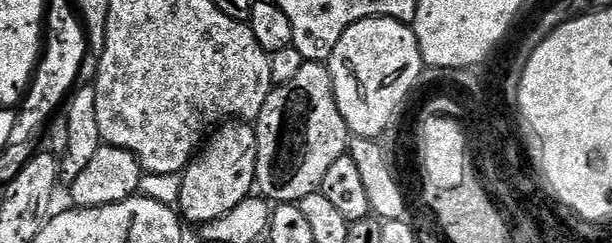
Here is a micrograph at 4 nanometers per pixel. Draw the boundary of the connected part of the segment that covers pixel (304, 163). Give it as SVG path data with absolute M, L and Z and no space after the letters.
M323 62L300 65L280 88L279 85L272 87L254 125L257 134L255 183L268 201L279 204L294 204L320 191L329 166L349 152L347 123L337 106L331 71Z

